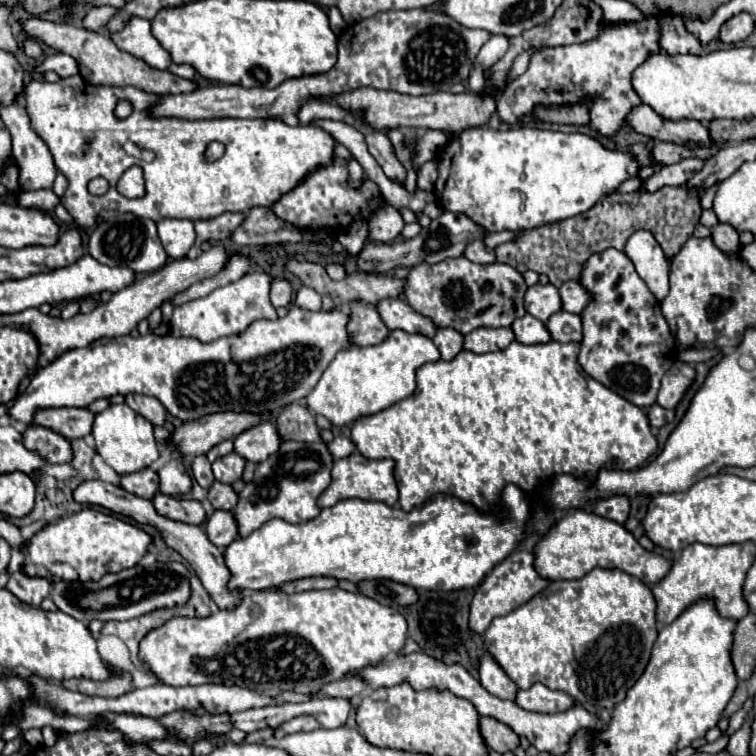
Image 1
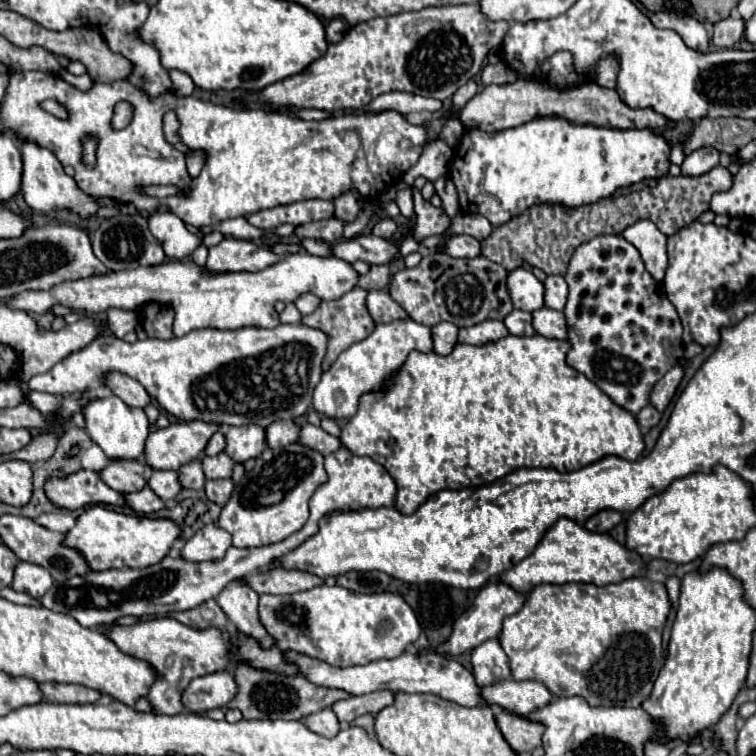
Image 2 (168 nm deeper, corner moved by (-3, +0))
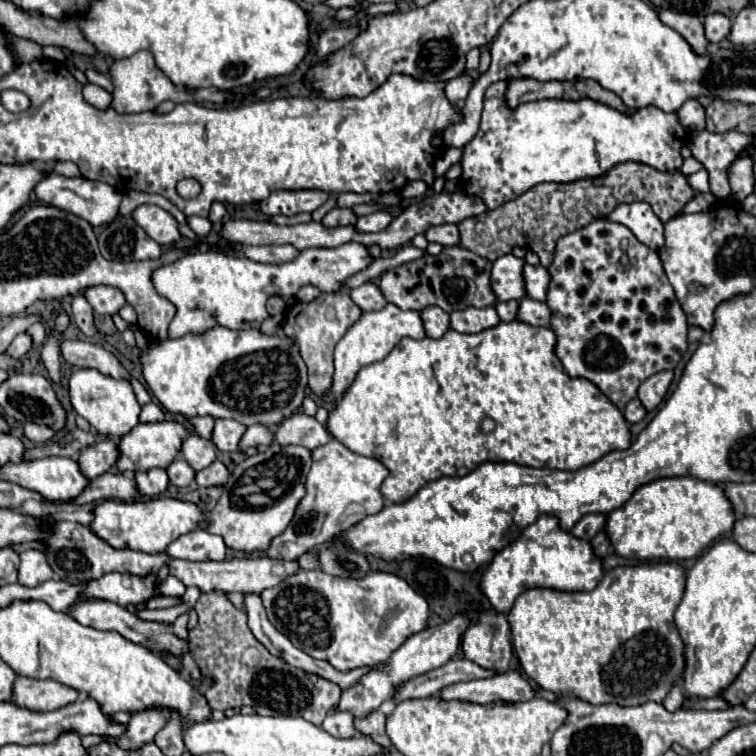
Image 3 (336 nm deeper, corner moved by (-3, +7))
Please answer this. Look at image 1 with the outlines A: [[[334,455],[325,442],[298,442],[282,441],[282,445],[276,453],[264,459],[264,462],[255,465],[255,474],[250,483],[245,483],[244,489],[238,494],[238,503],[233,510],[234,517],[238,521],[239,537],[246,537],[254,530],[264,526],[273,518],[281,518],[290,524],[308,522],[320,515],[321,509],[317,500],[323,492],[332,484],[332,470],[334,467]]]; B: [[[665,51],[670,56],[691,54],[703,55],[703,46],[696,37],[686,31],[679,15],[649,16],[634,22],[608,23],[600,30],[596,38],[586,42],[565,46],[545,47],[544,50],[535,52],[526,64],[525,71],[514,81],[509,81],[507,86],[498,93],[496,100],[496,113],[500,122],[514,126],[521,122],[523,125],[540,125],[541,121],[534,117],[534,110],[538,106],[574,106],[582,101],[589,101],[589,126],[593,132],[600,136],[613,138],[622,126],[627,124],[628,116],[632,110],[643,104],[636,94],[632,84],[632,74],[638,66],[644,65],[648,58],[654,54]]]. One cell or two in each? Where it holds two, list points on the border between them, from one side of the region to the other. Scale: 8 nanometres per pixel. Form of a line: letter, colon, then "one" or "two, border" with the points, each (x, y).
A: one
B: two, border (659, 17), (659, 48), (661, 50)

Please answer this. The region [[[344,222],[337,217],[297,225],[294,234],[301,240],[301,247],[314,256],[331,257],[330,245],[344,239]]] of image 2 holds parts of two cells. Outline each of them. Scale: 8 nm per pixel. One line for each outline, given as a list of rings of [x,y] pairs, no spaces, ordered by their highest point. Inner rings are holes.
[[[337,217],[326,218],[324,220],[307,222],[307,225],[297,225],[294,234],[298,238],[313,238],[321,242],[332,245],[344,239],[344,222]]]
[[[300,238],[301,247],[308,254],[313,254],[314,256],[331,257],[330,245],[327,245],[321,240],[315,240],[313,238]]]

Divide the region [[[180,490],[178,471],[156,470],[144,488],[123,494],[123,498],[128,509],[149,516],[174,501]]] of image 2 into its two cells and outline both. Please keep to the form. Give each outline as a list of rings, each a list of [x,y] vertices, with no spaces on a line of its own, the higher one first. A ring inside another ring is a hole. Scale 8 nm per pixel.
[[[156,470],[146,480],[146,486],[149,486],[152,493],[156,494],[156,497],[161,498],[167,504],[174,501],[180,490],[182,490],[178,471],[175,470]]]
[[[146,486],[141,490],[131,491],[123,494],[125,506],[140,514],[150,515],[166,507],[167,503],[152,493],[151,488]]]

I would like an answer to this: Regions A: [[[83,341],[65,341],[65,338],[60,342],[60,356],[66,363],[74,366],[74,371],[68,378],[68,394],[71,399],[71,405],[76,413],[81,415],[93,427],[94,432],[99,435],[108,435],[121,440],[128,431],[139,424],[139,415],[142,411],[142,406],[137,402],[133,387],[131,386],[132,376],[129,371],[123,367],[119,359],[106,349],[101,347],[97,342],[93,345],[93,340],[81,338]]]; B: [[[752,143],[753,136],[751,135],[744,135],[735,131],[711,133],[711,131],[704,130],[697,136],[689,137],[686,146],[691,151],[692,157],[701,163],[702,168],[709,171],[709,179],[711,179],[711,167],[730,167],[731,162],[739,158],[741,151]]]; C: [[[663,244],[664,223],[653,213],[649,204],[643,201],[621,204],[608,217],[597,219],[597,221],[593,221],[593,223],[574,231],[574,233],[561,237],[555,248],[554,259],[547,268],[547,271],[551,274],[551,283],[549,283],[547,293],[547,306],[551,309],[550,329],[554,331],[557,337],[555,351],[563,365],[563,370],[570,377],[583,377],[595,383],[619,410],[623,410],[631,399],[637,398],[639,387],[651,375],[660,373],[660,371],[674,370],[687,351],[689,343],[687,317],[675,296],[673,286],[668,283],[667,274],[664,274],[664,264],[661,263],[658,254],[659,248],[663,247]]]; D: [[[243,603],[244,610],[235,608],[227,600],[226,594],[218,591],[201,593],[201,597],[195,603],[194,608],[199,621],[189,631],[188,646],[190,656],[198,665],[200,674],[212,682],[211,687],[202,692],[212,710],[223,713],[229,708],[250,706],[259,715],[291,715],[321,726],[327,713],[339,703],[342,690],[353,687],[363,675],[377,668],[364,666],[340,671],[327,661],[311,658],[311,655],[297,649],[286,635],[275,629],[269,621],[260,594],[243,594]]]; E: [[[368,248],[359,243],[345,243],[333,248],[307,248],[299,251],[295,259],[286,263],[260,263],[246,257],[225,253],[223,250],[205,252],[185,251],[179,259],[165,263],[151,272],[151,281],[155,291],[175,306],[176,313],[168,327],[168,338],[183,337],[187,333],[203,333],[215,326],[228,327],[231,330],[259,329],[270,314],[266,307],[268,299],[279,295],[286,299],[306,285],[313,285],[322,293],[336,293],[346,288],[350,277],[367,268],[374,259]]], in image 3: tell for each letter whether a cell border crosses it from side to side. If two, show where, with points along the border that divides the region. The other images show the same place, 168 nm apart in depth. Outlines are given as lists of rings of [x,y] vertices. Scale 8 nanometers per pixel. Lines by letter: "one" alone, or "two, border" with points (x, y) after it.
A: two, border (74, 369), (78, 367), (96, 368), (103, 374), (113, 378), (130, 381)
B: one
C: two, border (605, 219), (623, 224), (639, 241), (657, 252)
D: two, border (244, 610), (248, 629), (274, 656), (330, 680), (341, 690)
E: one

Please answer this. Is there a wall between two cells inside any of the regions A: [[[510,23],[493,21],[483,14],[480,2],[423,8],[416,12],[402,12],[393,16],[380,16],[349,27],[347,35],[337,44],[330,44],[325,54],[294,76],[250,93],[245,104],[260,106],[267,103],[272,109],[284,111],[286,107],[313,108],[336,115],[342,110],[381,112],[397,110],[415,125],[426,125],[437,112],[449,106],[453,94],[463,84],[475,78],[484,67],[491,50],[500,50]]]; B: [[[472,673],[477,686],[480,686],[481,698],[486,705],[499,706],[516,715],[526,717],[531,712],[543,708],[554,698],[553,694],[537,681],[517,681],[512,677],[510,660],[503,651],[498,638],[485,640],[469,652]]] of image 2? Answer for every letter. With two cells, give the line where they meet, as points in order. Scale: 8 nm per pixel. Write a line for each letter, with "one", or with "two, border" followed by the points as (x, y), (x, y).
A: two, border (445, 107), (434, 97), (393, 90), (380, 93), (357, 110)
B: two, border (511, 677), (499, 679), (480, 687)

